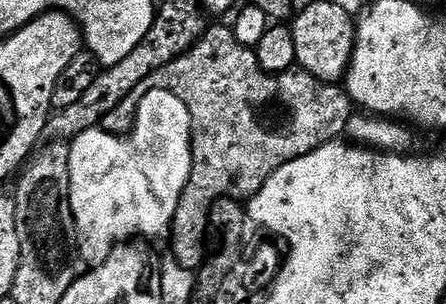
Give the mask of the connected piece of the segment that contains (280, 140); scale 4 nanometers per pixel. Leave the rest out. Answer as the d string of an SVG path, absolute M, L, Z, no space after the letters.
M210 24L206 28L205 33L199 38L193 48L187 50L182 57L176 57L171 63L167 63L163 68L155 71L151 75L147 75L147 79L143 79L143 83L139 83L139 87L135 87L135 91L131 91L127 95L127 99L123 99L123 103L119 103L119 107L107 111L107 115L103 115L100 128L107 130L109 133L124 135L133 127L133 121L137 118L137 108L145 95L153 89L170 89L171 92L179 99L183 99L183 103L187 107L187 111L191 115L191 123L193 124L193 162L191 163L191 175L187 179L187 187L183 191L183 195L179 199L179 207L175 207L175 215L173 216L173 224L167 234L169 240L168 248L174 255L174 259L178 261L184 268L199 270L206 261L207 256L207 235L209 227L209 212L212 204L216 200L224 197L231 197L237 202L244 202L246 199L253 197L263 187L263 183L267 183L267 179L275 171L279 171L279 167L283 167L287 163L291 163L295 159L299 159L303 155L307 155L311 151L315 151L321 145L326 145L328 141L340 138L346 132L349 124L349 118L354 116L355 106L349 100L349 94L345 92L340 84L321 81L317 77L305 72L300 67L289 69L285 73L265 73L263 67L259 67L256 52L250 46L244 45L237 41L237 36L233 34L232 28L226 25Z

